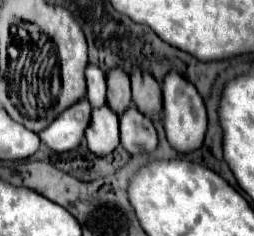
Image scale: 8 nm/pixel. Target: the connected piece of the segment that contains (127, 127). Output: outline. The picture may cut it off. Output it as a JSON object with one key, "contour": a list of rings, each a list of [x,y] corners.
{"contour":[[[131,104],[127,112],[119,118],[121,126],[121,144],[129,154],[139,152],[151,152],[157,146],[157,132],[153,128],[153,122],[149,116],[137,110],[137,106]]]}

